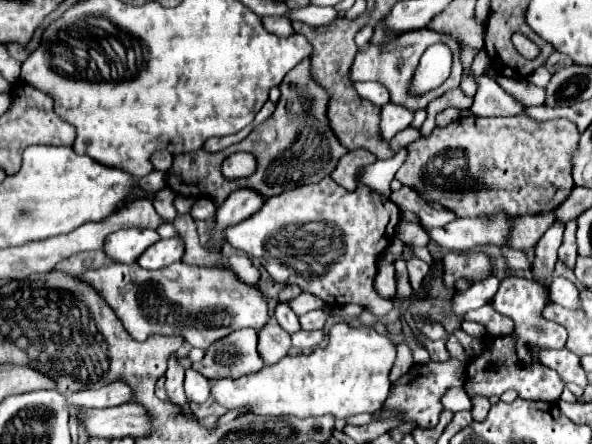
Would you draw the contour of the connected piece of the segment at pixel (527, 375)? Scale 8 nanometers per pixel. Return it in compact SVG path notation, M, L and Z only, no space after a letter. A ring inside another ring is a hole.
M506 276L500 282L498 292L494 294L492 306L496 312L510 316L516 324L516 330L510 336L486 336L484 338L484 350L478 356L474 356L474 360L470 360L468 368L466 368L464 390L470 398L500 396L502 392L512 388L524 400L540 400L540 402L560 400L564 384L552 368L548 368L540 362L538 352L542 348L562 350L566 346L568 332L566 332L566 328L562 328L562 324L542 320L544 300L546 300L546 292L534 280L520 278L520 276ZM540 330L546 330L546 334L542 334ZM522 360L530 360L530 362L524 364ZM480 364L486 364L486 368L482 372L480 372Z

